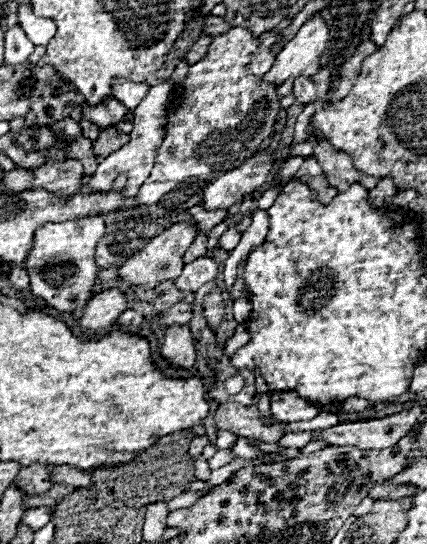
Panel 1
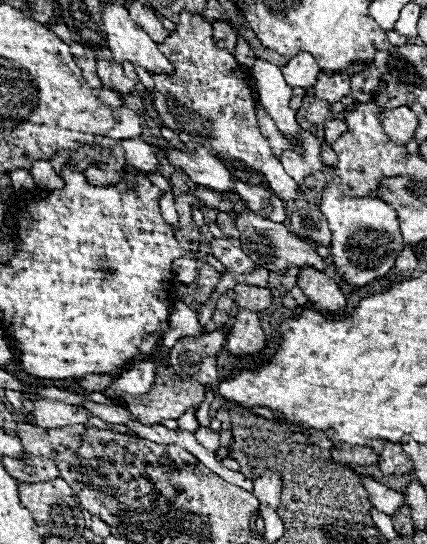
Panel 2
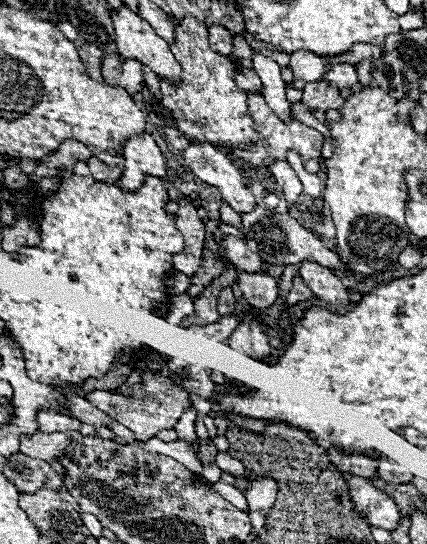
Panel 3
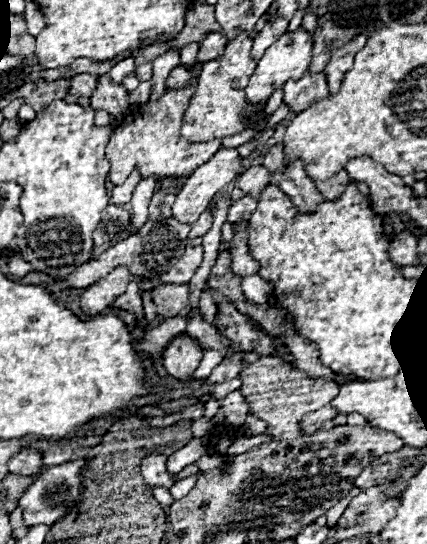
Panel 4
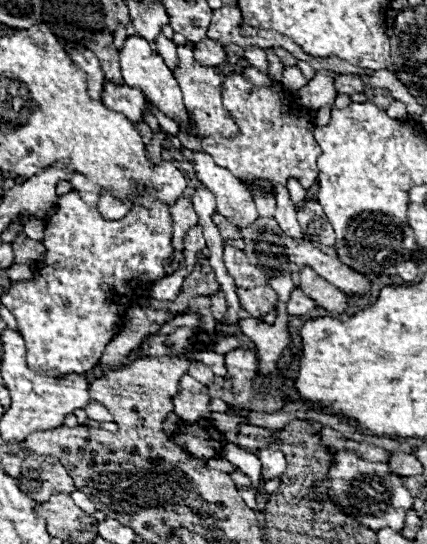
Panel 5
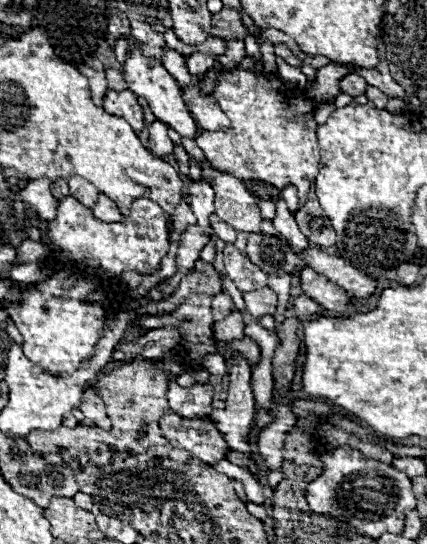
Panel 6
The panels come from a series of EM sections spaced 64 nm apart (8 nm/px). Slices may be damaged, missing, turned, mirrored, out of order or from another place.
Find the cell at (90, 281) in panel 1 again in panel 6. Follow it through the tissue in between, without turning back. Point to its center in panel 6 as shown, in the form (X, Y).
(373, 162)

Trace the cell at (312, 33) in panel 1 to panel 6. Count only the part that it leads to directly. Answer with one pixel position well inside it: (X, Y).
(145, 76)

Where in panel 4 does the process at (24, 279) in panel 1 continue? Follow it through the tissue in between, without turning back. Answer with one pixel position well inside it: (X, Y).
(18, 268)

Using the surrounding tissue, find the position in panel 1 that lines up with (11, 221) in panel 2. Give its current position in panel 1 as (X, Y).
(413, 244)

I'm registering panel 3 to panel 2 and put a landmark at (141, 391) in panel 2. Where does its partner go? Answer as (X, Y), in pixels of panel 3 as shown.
(136, 401)

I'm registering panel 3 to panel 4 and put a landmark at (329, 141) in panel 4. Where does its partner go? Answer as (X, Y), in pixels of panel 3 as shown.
(101, 131)

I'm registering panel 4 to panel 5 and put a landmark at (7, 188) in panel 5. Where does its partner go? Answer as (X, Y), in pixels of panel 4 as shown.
(419, 188)

